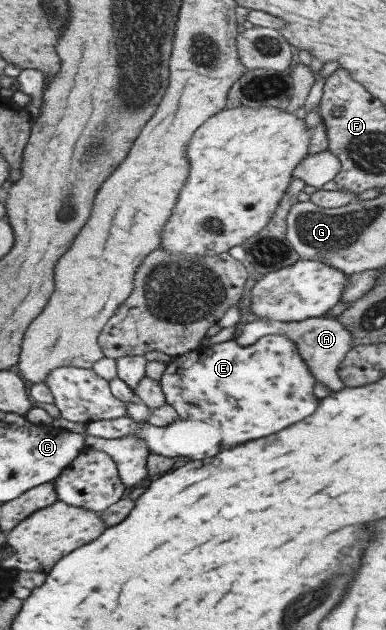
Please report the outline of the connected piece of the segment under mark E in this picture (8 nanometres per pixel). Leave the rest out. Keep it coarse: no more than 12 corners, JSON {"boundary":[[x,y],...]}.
{"boundary":[[283,333],[199,346],[161,380],[179,418],[93,422],[191,460],[317,412],[317,377]]}

